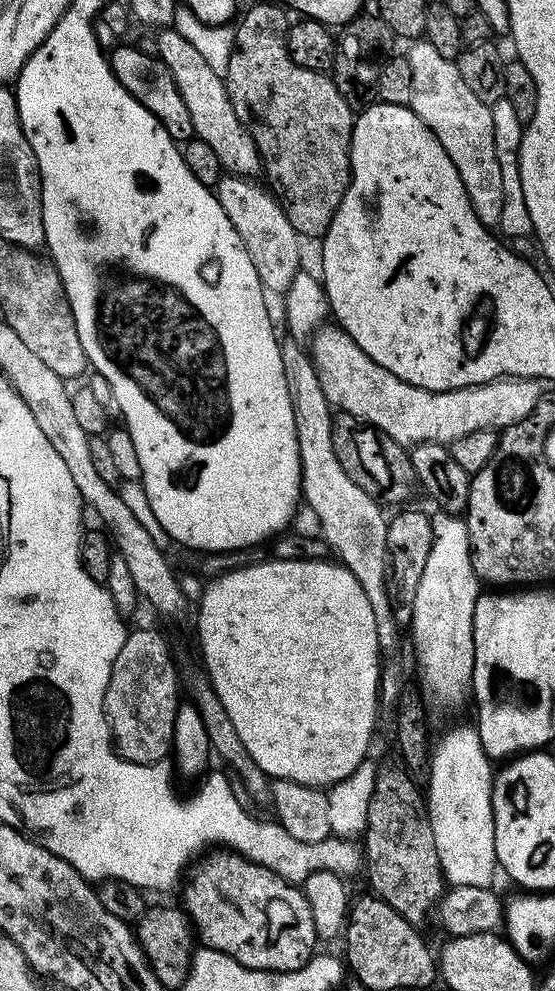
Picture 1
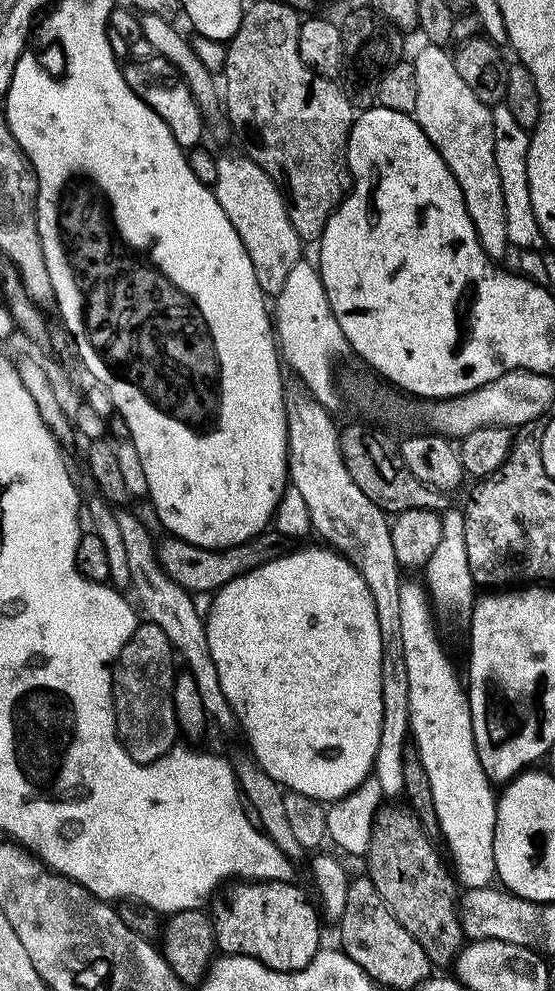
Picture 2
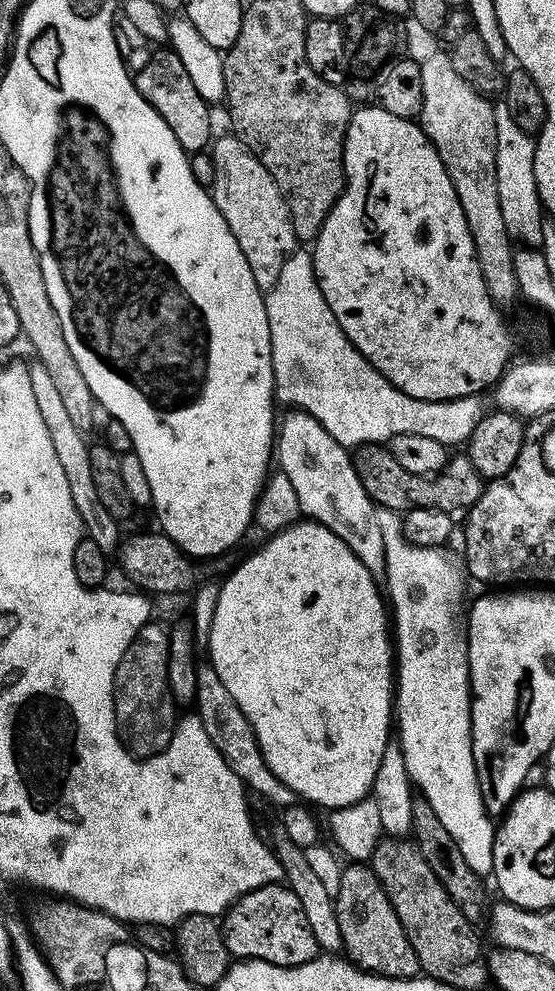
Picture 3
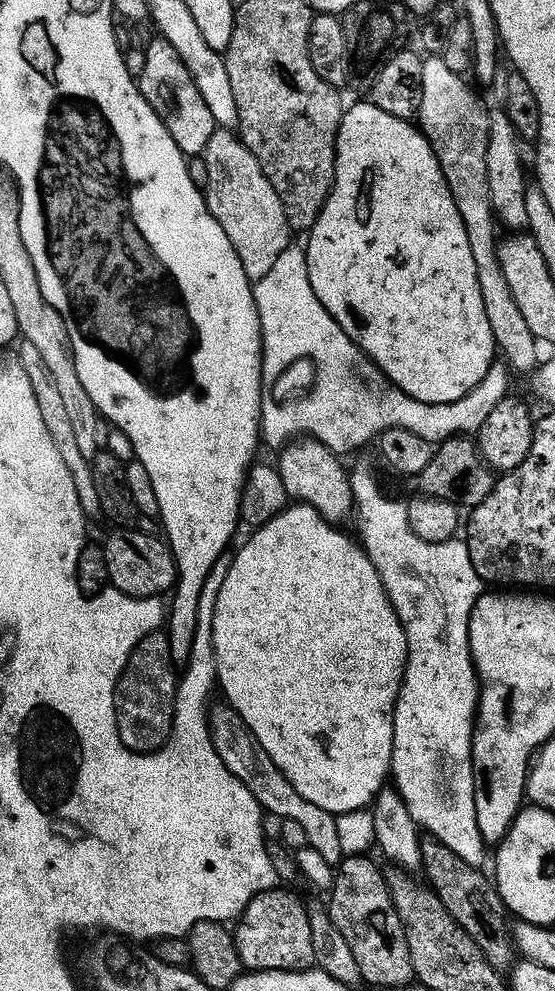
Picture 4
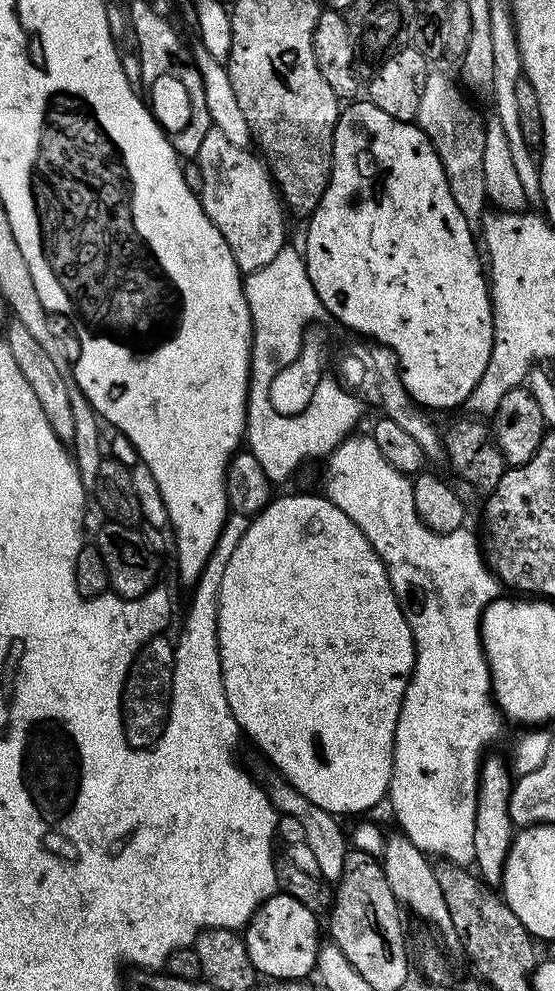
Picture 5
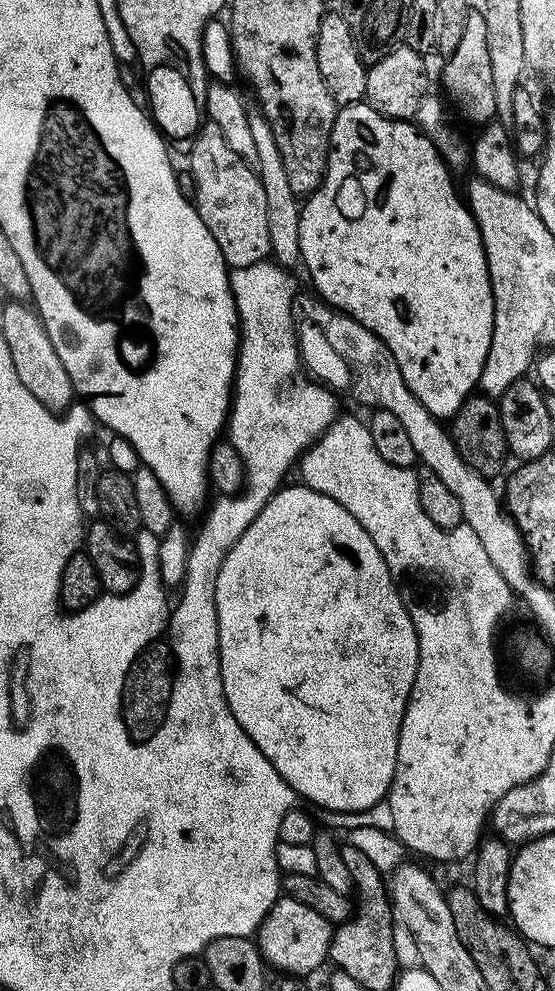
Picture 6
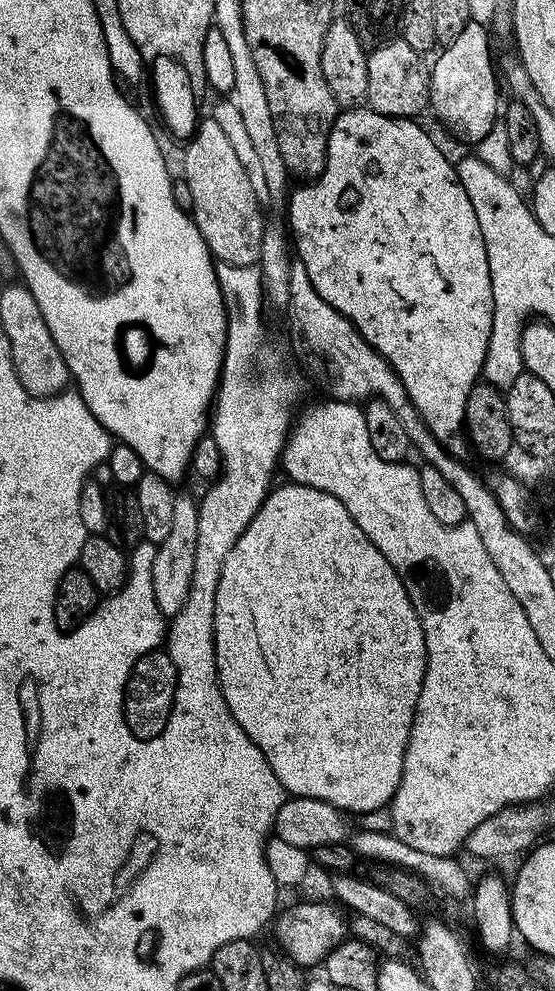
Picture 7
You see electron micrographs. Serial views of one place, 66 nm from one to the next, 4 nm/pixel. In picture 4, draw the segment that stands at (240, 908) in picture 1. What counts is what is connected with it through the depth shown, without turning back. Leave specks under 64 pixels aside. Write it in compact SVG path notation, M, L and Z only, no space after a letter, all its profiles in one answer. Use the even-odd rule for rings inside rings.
M280 891L260 892L245 906L235 921L236 949L241 965L245 969L303 970L313 963L314 951L311 946L306 904L294 893Z

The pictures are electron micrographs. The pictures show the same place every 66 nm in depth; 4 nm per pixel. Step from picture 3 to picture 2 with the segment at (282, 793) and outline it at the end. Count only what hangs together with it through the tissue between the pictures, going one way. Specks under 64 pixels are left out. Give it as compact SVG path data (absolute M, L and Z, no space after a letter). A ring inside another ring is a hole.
M120 510L116 512L118 520L118 530L122 533L122 543L126 545L126 559L129 563L129 578L131 580L130 588L136 591L135 603L138 605L139 611L144 612L149 621L157 624L162 630L162 634L166 634L166 638L172 644L173 653L177 657L184 659L183 667L194 678L194 686L198 686L198 695L202 697L202 710L206 710L209 721L220 728L237 727L236 715L230 706L230 702L226 702L226 694L222 694L222 684L218 682L218 672L214 667L214 660L210 658L209 642L206 638L206 630L204 629L205 617L196 608L196 601L182 586L178 586L162 569L160 563L157 562L155 552L155 541L148 533L148 528L135 516L132 512L124 512L128 510Z

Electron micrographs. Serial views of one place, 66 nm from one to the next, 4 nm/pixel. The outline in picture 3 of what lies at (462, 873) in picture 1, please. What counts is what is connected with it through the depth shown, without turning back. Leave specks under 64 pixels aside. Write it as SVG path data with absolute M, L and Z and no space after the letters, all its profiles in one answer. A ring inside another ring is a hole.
M384 510L381 511L379 515L377 515L377 524L379 530L382 530L382 541L385 547L385 570L382 580L383 583L386 585L386 600L387 603L390 605L390 616L391 619L394 621L394 728L396 732L400 731L400 733L398 733L398 739L400 741L402 757L405 758L406 770L411 776L411 783L415 785L415 787L418 789L419 795L423 797L423 799L428 800L430 802L430 806L434 810L434 814L438 818L438 822L442 822L442 826L446 826L446 831L450 833L450 838L454 838L454 842L458 842L458 850L462 850L462 858L466 858L467 864L470 865L470 870L474 870L477 874L479 874L479 876L484 878L487 877L489 873L491 873L492 863L494 862L494 838L496 837L496 828L494 827L493 817L489 816L486 809L484 809L484 807L482 806L482 794L478 790L478 774L474 770L474 754L472 753L472 686L468 683L468 646L466 643L465 633L462 631L462 613L465 611L466 608L466 600L464 604L464 580L466 581L466 576L465 573L462 571L461 565L458 563L458 560L458 565L456 565L455 558L452 557L450 553L444 552L448 550L445 550L443 547L427 548L426 546L418 546L417 544L411 544L411 542L408 541L407 538L404 536L404 531L402 530L400 522L401 517L394 512Z

